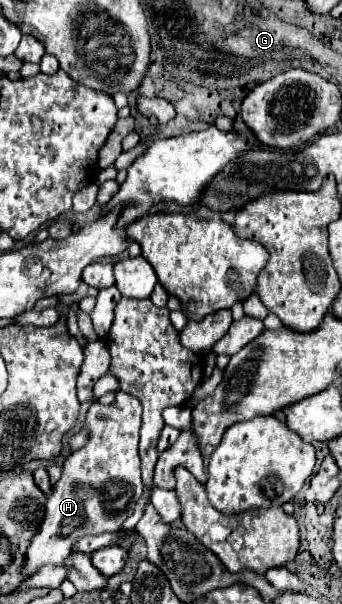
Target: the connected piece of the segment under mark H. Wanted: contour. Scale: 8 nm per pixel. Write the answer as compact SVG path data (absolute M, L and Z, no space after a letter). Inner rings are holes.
M122 391L116 393L116 401L110 405L102 405L98 401L90 405L82 423L82 431L88 433L88 445L66 457L62 477L46 497L44 519L26 549L22 565L22 573L26 577L36 575L46 565L62 565L80 537L106 533L108 527L104 525L104 517L126 515L128 519L134 513L142 495L138 455L140 415L140 401Z

